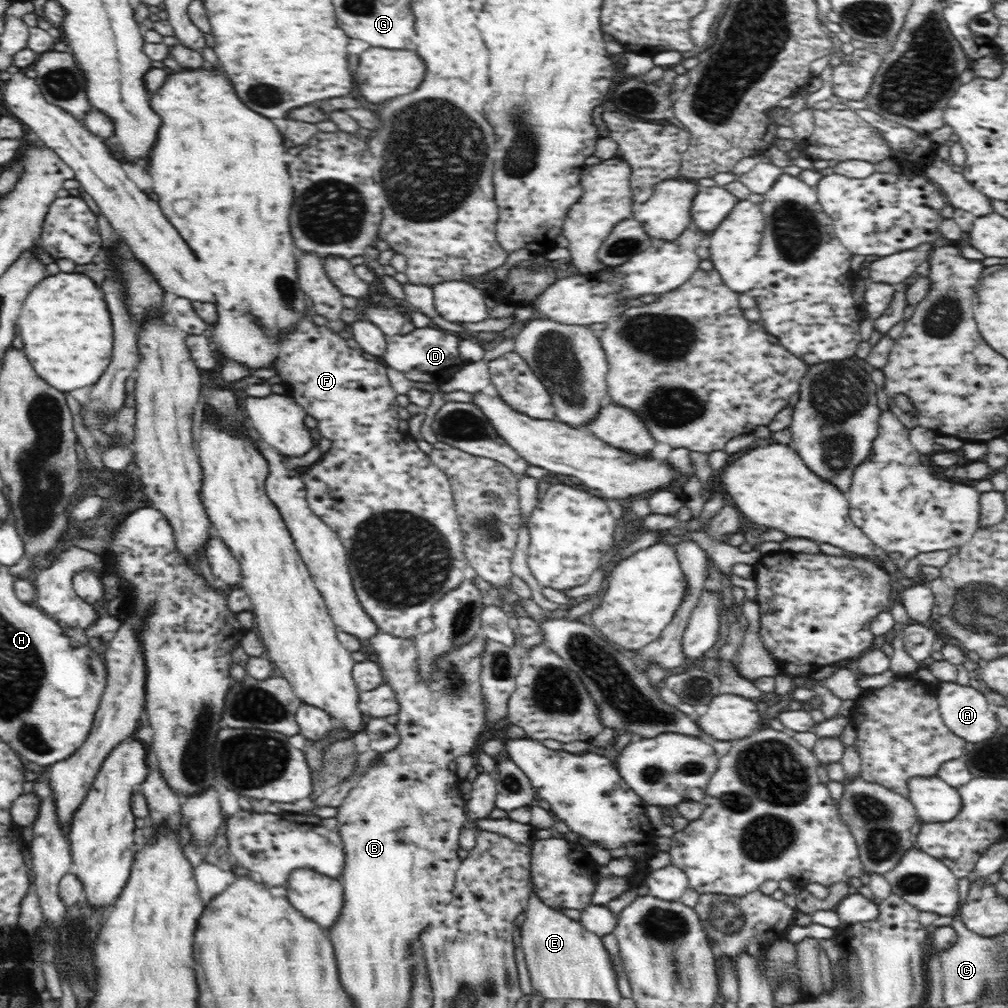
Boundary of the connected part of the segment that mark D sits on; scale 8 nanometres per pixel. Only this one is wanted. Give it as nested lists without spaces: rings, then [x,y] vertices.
[[[416,328],[410,334],[396,334],[386,337],[385,340],[387,341],[387,350],[383,358],[386,366],[403,372],[410,380],[439,384],[470,364],[460,358],[458,338],[434,328]]]

